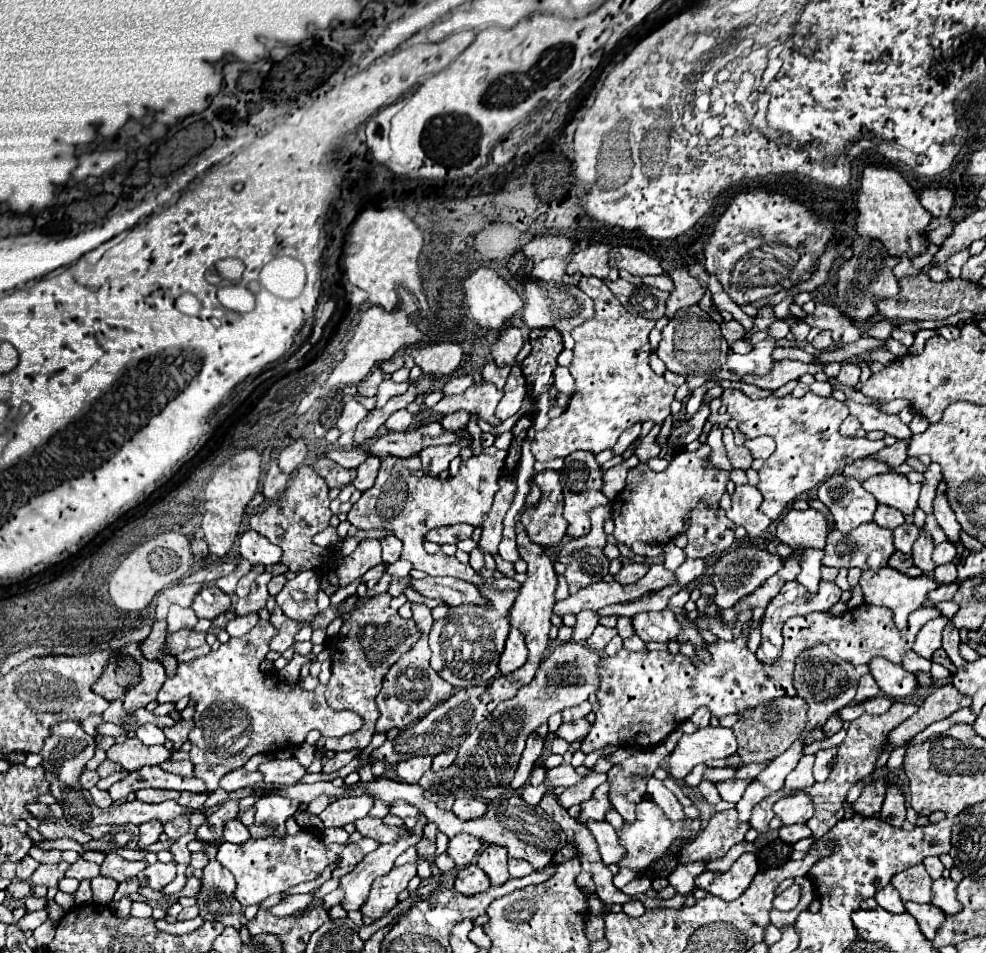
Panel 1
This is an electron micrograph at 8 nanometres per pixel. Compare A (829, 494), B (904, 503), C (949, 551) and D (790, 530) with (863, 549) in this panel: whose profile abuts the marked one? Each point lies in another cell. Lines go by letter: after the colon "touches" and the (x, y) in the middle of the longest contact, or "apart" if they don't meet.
A: touches (859, 525)
B: apart
C: apart
D: touches (826, 538)

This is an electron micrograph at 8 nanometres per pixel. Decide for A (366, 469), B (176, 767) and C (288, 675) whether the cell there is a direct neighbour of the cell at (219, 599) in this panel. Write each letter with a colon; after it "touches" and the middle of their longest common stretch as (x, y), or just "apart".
A: apart
B: apart
C: apart

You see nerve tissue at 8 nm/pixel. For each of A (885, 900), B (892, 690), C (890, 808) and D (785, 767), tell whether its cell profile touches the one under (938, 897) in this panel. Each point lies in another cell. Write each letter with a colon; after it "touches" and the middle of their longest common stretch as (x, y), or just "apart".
A: apart
B: apart
C: apart
D: apart

